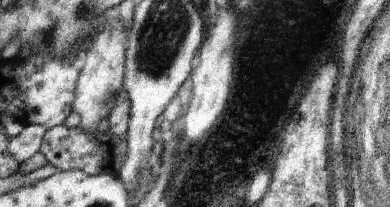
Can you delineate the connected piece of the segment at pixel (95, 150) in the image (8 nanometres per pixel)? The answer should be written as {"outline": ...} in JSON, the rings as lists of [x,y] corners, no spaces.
{"outline":[[[103,118],[99,128],[89,134],[80,126],[76,128],[67,128],[61,125],[47,130],[40,152],[45,156],[48,163],[53,164],[57,170],[71,171],[81,170],[89,175],[110,174],[117,176],[121,164],[125,162],[125,152],[127,144],[124,138],[117,138],[109,132],[107,119]]]}

